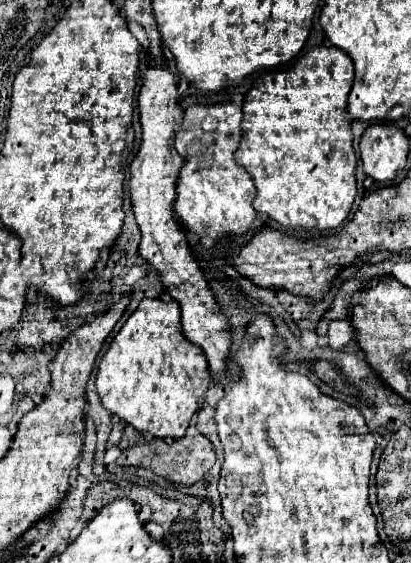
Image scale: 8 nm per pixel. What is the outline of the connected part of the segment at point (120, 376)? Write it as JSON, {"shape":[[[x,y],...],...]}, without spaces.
{"shape":[[[144,298],[120,332],[114,336],[108,352],[98,364],[96,392],[104,408],[116,414],[126,424],[140,432],[150,432],[156,438],[182,438],[190,418],[198,412],[204,392],[210,384],[210,370],[206,356],[200,346],[186,340],[180,328],[180,306],[176,300],[168,298]]]}

